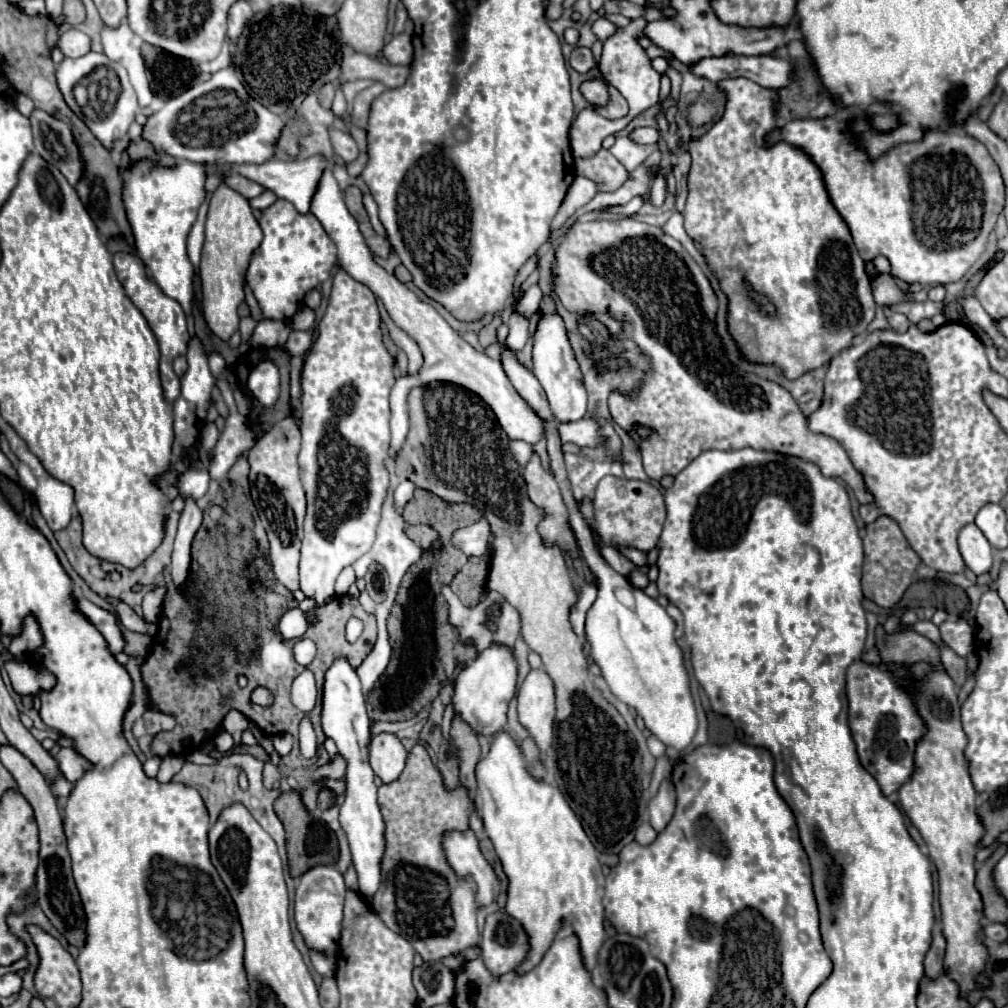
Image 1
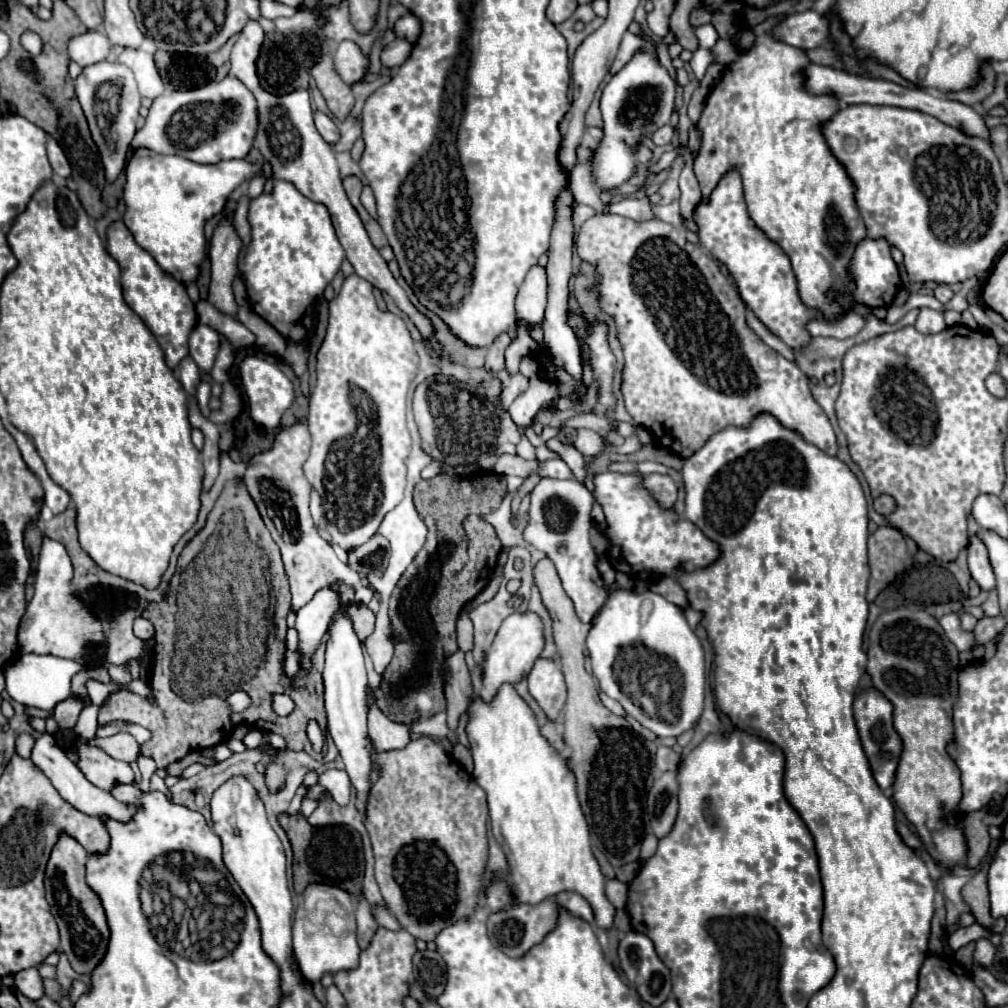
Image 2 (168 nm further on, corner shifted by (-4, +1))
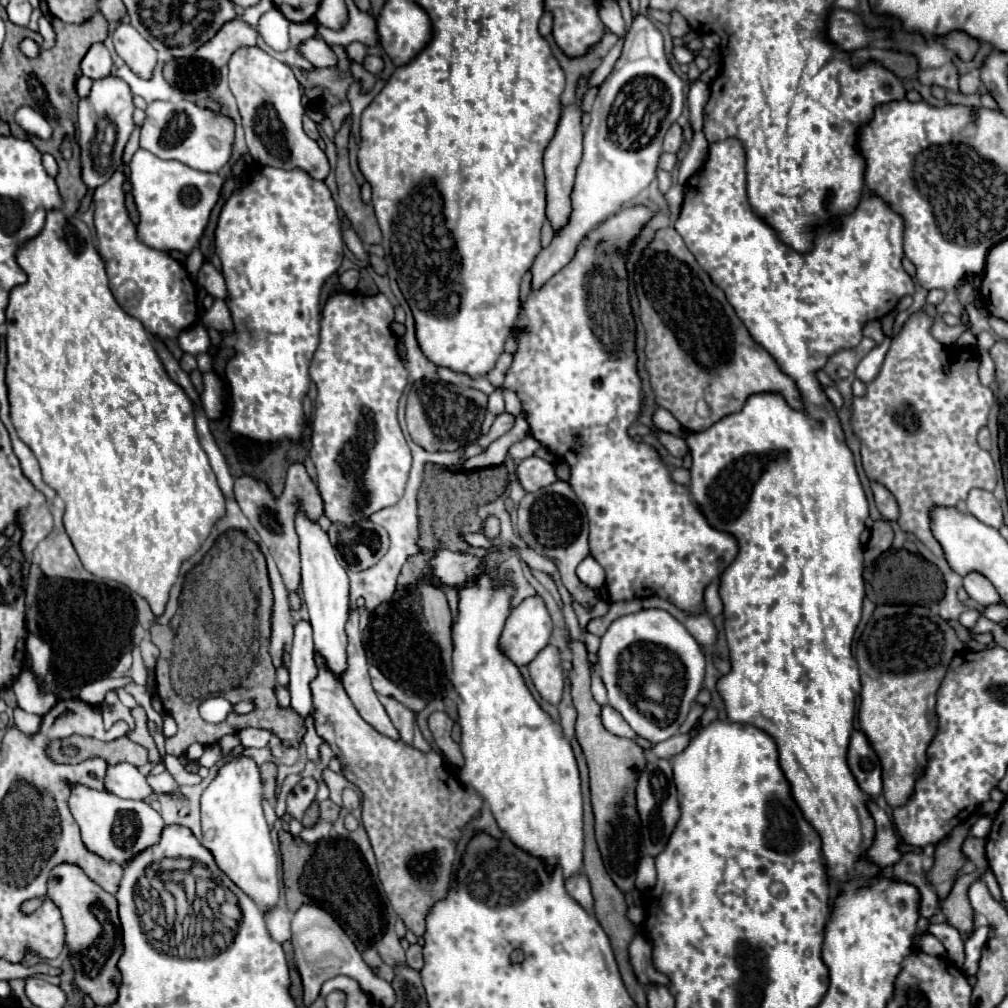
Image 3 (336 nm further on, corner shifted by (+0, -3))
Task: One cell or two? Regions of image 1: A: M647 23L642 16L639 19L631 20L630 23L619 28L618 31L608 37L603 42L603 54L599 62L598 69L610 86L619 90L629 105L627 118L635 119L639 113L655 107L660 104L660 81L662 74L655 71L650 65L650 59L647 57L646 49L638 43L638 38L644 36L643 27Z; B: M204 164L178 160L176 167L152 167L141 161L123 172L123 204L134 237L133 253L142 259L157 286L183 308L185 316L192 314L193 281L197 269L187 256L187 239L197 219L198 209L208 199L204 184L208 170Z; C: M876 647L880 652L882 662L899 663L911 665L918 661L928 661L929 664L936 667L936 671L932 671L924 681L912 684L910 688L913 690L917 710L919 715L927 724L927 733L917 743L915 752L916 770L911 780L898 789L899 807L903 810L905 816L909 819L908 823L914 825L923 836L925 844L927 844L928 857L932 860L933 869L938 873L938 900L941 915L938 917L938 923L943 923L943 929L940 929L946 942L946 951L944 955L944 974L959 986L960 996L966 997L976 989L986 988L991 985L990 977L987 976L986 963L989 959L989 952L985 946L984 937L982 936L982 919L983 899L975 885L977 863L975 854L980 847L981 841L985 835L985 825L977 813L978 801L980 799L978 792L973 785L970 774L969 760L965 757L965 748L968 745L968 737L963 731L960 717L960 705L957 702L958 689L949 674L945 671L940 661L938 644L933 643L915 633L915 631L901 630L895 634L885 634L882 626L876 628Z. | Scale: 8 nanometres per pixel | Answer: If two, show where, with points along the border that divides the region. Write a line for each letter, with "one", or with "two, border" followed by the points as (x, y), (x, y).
A: one
B: one
C: one

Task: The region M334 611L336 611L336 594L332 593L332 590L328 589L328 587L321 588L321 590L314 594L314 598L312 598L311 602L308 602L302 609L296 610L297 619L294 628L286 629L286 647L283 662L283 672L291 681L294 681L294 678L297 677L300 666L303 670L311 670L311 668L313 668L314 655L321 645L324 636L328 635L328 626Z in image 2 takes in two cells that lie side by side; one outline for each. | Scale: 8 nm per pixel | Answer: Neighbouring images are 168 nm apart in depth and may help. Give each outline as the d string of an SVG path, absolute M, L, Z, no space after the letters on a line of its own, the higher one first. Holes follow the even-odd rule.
M328 587L321 588L311 602L302 609L296 610L294 625L298 635L298 662L303 670L313 668L313 659L321 645L322 639L328 635L331 615L336 611L336 594Z
M295 628L286 629L286 647L284 652L283 672L287 678L294 681L299 672L298 635Z

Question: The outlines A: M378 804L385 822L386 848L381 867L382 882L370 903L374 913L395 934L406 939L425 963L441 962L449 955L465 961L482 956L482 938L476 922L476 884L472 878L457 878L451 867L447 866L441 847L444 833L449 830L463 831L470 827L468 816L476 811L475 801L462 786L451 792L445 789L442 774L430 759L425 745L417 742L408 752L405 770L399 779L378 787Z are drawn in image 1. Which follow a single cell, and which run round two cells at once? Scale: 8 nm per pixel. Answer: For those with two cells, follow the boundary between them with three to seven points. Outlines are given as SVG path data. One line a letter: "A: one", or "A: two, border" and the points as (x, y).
A: one

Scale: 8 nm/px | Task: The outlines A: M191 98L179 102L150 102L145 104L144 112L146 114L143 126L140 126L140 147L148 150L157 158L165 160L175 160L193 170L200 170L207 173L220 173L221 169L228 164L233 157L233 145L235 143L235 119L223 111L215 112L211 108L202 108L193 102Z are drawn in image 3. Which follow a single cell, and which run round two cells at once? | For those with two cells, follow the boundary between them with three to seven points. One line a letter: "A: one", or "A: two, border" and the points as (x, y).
A: one

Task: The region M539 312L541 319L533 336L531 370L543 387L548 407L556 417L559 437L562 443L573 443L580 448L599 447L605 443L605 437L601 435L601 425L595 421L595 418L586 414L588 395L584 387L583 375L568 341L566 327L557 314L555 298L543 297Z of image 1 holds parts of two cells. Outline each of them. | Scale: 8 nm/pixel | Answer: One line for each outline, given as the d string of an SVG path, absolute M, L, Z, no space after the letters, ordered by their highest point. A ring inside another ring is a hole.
M543 297L539 312L541 319L533 336L532 373L543 387L548 407L552 415L556 417L556 422L579 421L587 415L588 395L579 364L575 360L572 346L568 341L566 327L560 315L557 314L555 298Z
M588 415L579 421L557 422L557 431L562 443L573 443L580 448L595 448L603 445L605 437L601 435L601 428L595 418Z

